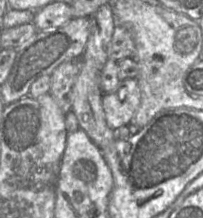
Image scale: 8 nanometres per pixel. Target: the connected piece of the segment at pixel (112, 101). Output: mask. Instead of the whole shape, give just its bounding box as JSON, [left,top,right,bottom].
[102,79,141,130]

